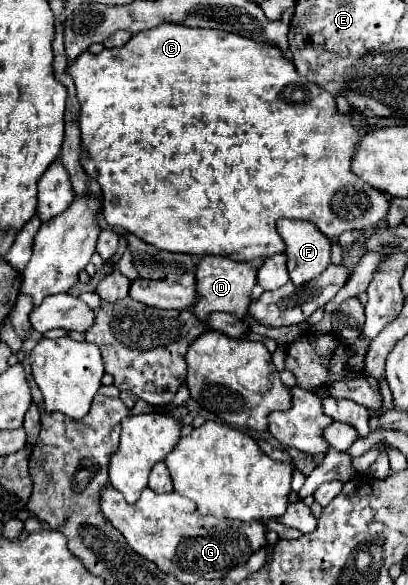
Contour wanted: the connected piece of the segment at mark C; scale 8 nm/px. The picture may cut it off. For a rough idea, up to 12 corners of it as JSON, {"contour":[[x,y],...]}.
{"contour":[[164,23],[68,67],[108,225],[252,261],[380,225],[274,45]]}

